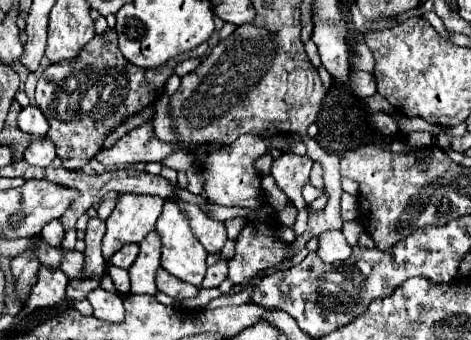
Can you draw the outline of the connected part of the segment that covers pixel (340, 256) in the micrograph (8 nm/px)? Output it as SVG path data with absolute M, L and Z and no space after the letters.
M326 231L320 235L318 255L326 263L346 261L352 253L352 247L346 243L346 237L340 231Z

